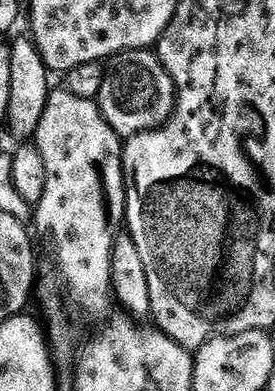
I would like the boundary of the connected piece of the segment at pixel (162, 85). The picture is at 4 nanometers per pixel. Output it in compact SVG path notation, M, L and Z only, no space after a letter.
M151 50L127 52L119 58L118 62L121 63L119 71L114 72L112 76L109 74L103 80L99 91L100 112L117 135L136 137L136 127L144 125L142 117L144 113L148 113L148 105L152 105L152 101L162 101L156 105L160 105L158 109L160 113L164 113L168 107L168 101L176 99L176 89L170 89L172 79L168 76L168 70L160 64L159 54Z

